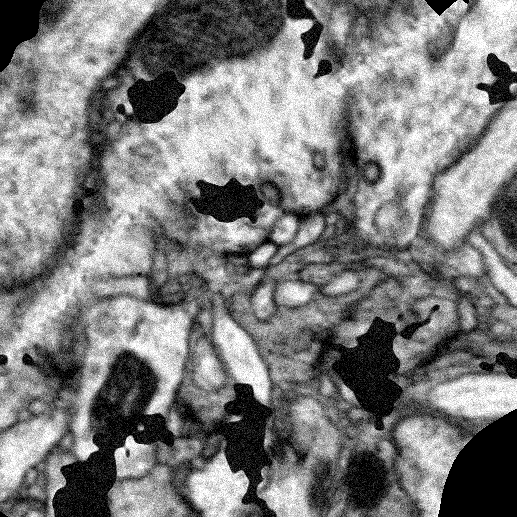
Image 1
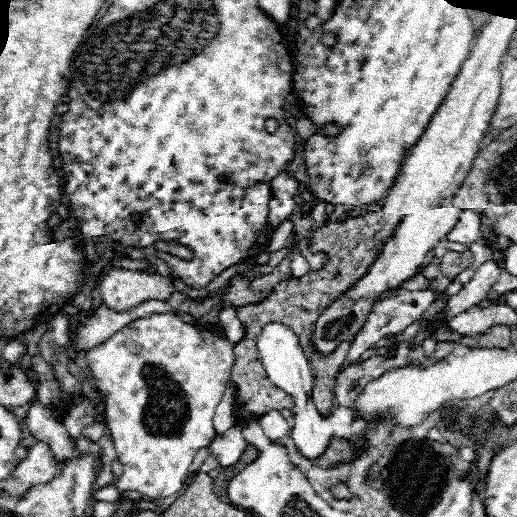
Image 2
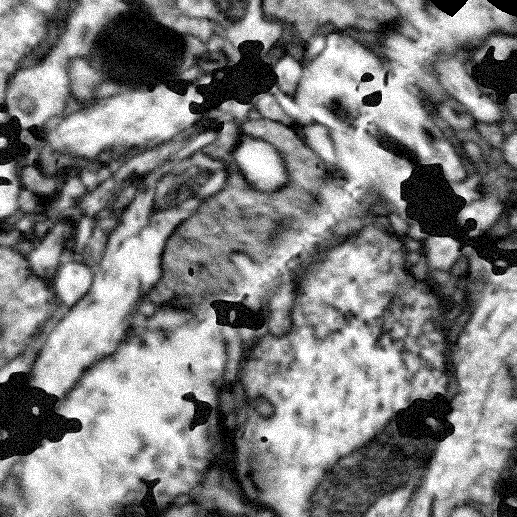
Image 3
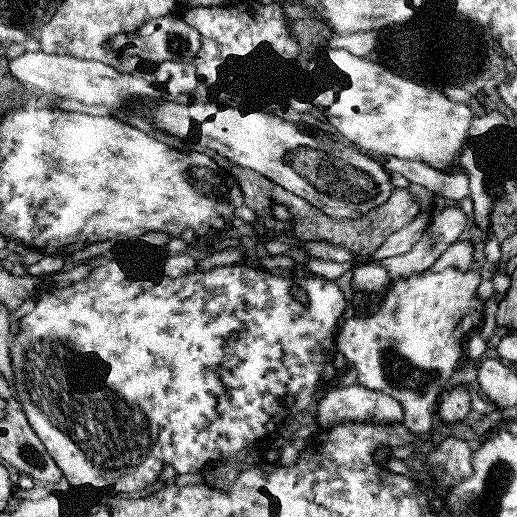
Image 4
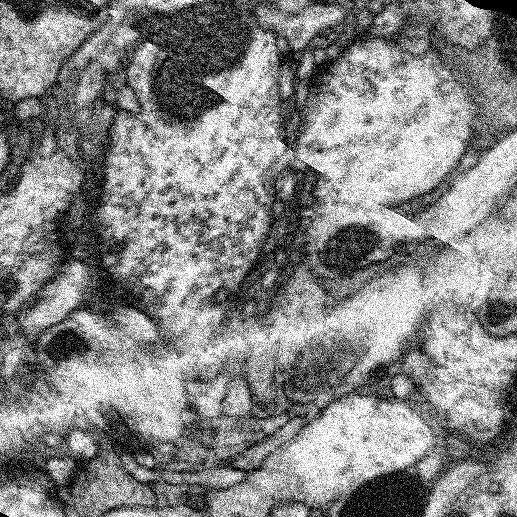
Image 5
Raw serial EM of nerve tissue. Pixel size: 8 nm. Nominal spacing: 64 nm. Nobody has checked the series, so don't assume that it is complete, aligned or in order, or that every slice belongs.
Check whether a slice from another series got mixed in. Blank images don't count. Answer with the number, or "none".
none

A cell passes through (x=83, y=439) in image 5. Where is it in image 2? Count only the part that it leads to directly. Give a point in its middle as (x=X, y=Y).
(x=107, y=493)

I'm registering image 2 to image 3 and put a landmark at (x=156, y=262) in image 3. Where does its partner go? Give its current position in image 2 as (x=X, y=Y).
(x=376, y=253)

